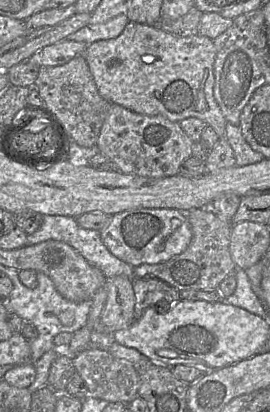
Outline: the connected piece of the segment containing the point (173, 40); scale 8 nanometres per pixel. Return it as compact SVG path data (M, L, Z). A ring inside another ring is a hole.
M129 21L116 38L98 40L88 44L83 56L93 76L98 93L106 101L142 115L163 116L174 122L180 122L190 117L201 119L218 135L218 141L210 150L205 161L206 172L235 166L234 151L225 137L227 121L214 97L216 48L211 38L199 34L174 35L162 30L157 25Z

